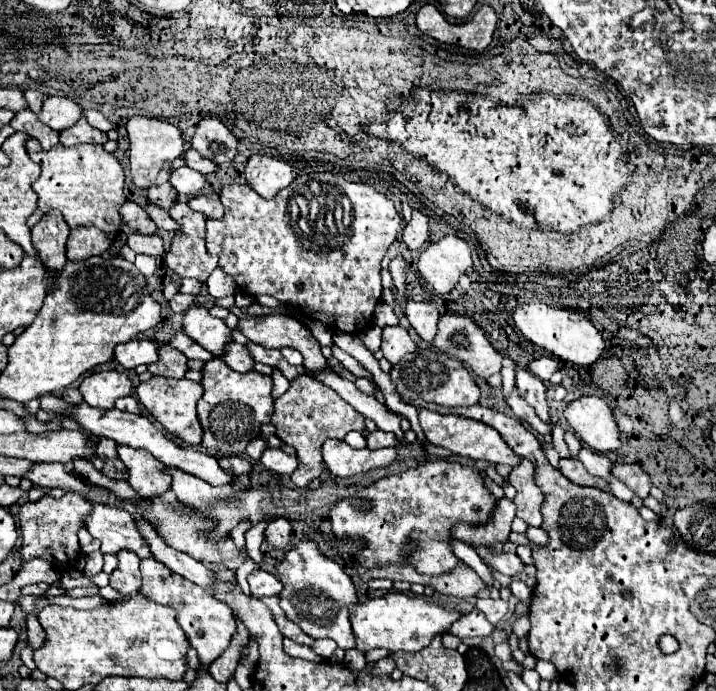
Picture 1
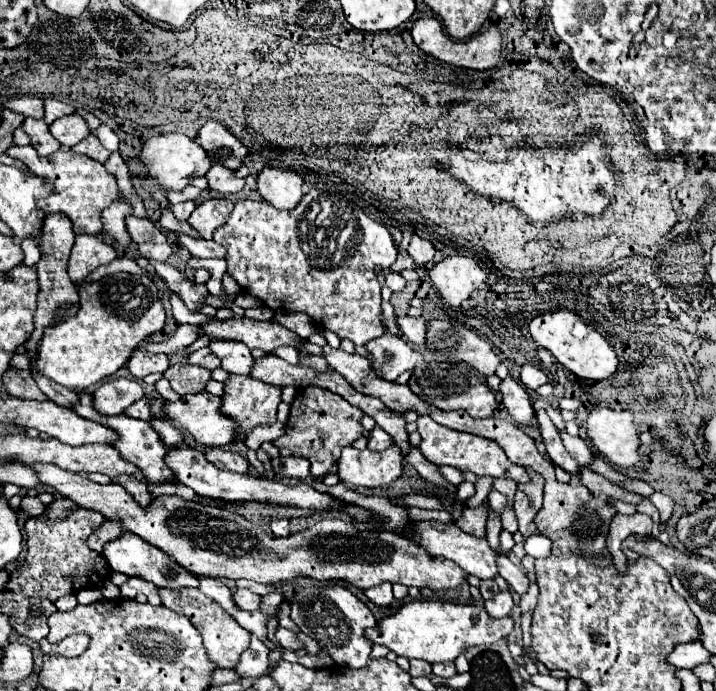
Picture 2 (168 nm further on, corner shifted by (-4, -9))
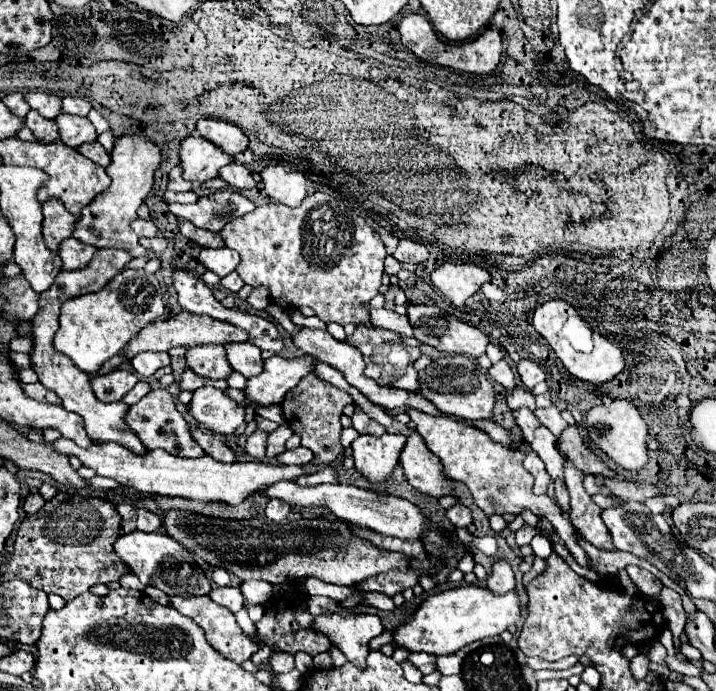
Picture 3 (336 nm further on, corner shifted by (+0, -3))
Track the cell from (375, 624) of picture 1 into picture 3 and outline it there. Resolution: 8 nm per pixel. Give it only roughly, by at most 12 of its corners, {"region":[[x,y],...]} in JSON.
{"region":[[516,589],[430,595],[394,633],[408,651],[452,655],[520,619]]}

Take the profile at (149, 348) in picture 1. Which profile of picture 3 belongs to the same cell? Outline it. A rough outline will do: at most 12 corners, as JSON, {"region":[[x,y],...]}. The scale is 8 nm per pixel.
{"region":[[140,353],[130,363],[138,375],[152,377],[170,365],[168,353]]}

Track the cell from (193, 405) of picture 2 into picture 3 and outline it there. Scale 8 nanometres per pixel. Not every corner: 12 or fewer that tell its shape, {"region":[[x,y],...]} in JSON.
{"region":[[214,387],[196,389],[188,411],[202,427],[232,435],[246,407]]}

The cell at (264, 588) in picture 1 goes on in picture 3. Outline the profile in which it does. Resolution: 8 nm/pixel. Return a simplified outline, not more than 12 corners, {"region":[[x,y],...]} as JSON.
{"region":[[216,587],[210,599],[232,613],[244,607],[238,587]]}

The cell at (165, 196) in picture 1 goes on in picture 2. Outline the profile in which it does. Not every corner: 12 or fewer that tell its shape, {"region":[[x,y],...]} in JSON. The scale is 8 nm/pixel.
{"region":[[170,207],[160,215],[160,227],[198,237],[190,225],[178,221]]}

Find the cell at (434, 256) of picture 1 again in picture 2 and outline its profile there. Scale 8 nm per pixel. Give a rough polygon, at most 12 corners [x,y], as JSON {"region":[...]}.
{"region":[[450,255],[428,273],[452,307],[460,307],[486,273],[472,257]]}

